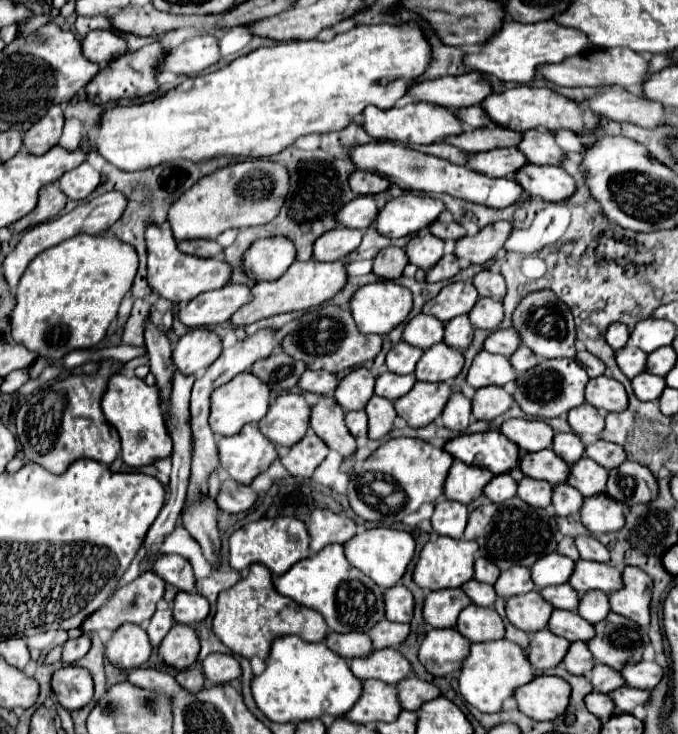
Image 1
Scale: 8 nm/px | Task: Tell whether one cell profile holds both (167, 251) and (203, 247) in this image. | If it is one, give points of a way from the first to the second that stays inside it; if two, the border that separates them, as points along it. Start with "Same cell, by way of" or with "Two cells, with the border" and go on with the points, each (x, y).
Two cells, with the border (177, 242), (179, 250), (183, 251), (184, 253), (187, 253), (188, 255), (195, 255), (205, 258), (218, 258), (219, 260), (223, 260)

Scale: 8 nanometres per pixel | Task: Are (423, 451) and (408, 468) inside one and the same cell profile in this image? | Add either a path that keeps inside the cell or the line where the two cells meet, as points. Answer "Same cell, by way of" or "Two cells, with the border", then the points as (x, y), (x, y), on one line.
Same cell, by way of (420, 464)

